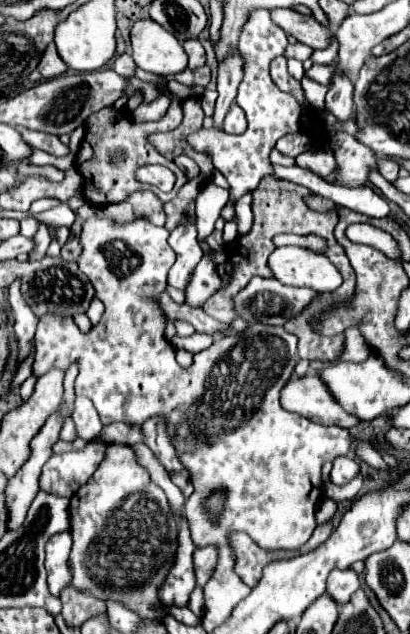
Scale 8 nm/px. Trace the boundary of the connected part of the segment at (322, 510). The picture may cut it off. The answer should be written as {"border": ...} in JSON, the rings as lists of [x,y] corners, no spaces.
{"border":[[[322,499],[316,507],[316,523],[322,525],[322,523],[330,521],[334,517],[334,513],[336,513],[336,503],[332,499]]]}

